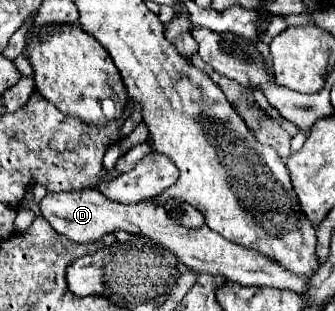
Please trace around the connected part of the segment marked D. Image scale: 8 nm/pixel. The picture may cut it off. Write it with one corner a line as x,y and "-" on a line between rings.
85,189
83,193
47,193
41,201
41,213
51,223
51,227
69,237
75,243
87,243
97,241
107,233
113,233
117,229
123,229
127,233
145,235
151,237
155,243
167,247
175,253
175,257
187,265
189,269
197,273
209,273
209,275
221,275
229,281
235,281
239,285
259,285
259,287
279,287
279,289
291,289
295,293
307,293
307,287
311,287
309,277
293,275
279,263
271,261
269,257
261,255
255,249
247,249
243,245
237,245
219,233
211,231
207,225
189,229
181,223
175,223
163,209
163,205
155,203
153,199
139,201
135,205
123,205
109,201
103,193
95,189

